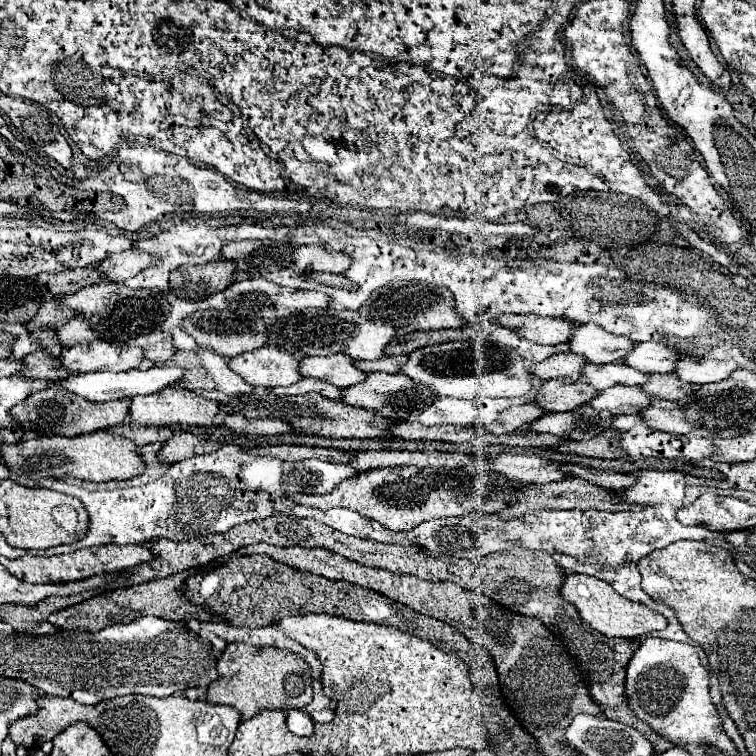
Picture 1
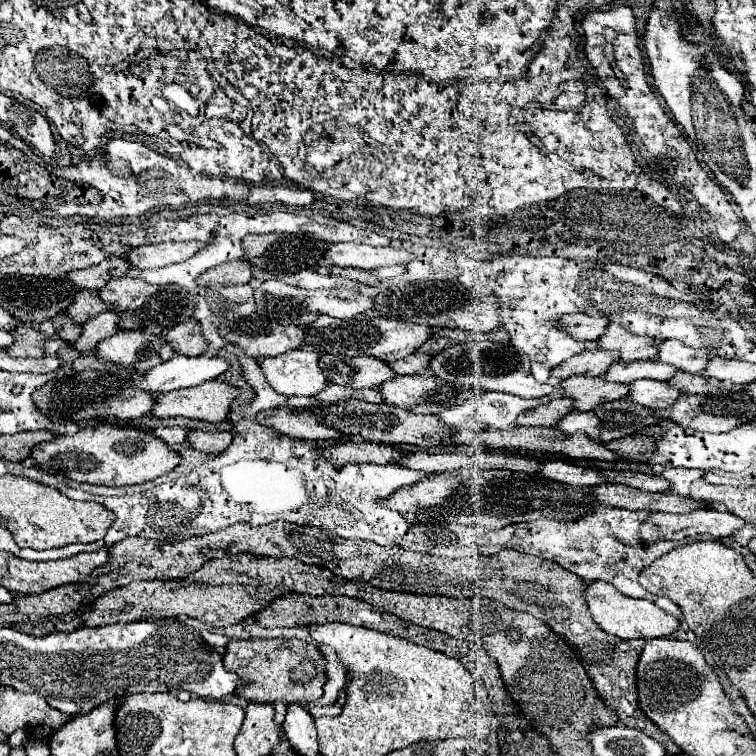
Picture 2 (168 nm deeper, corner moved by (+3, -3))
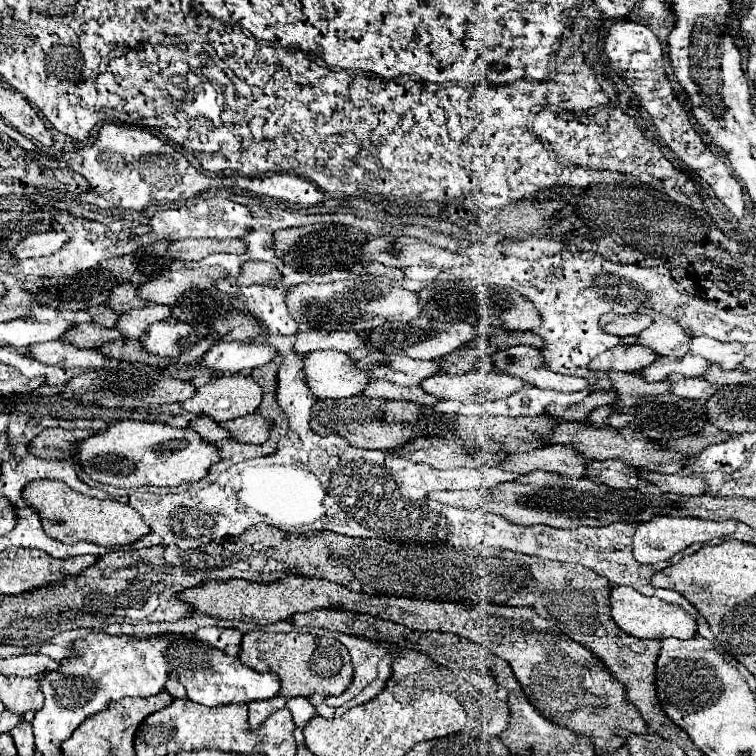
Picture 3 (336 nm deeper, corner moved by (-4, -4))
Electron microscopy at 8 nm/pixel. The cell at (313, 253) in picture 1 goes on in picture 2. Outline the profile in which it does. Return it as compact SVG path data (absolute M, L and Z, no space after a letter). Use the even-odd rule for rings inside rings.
M334 243L324 255L324 263L336 267L356 267L356 269L376 269L384 265L396 265L410 261L412 255L404 249L392 247L370 247L362 243Z

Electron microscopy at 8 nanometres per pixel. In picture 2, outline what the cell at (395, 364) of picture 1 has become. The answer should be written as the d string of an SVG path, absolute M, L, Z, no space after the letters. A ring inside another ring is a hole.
M412 353L400 361L390 361L388 367L396 373L396 375L410 375L410 373L424 373L426 365L428 365L428 355L424 353Z

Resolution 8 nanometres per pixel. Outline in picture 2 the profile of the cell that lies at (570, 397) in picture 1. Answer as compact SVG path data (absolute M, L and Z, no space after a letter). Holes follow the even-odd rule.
M578 375L578 377L568 377L566 381L562 381L562 391L564 391L564 397L572 397L574 409L590 411L602 403L626 397L628 385L608 383L602 377Z

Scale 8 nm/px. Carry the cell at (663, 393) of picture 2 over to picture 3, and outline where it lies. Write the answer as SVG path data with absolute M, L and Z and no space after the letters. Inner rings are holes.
M671 376L669 380L673 384L673 394L683 398L709 398L719 390L717 384L707 382L703 376L695 376L695 378Z

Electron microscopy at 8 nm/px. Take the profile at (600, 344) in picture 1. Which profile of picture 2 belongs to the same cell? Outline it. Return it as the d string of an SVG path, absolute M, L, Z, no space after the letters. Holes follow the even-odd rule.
M610 323L596 339L596 349L606 349L606 351L616 351L620 353L620 363L630 363L638 359L652 359L656 357L656 345L658 341L652 337L640 337L630 331L626 331L618 323Z

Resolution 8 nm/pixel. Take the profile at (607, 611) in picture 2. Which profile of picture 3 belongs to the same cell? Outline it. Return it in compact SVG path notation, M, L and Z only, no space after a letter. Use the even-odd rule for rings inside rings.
M615 586L611 590L611 616L623 632L637 638L663 640L675 636L687 640L697 636L697 620L691 614L687 614L681 606L663 602L659 598L643 596L631 586Z

